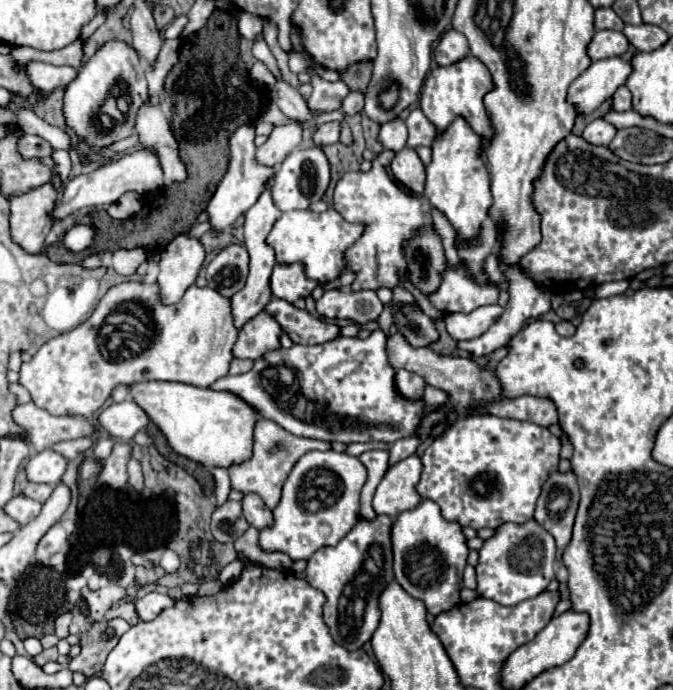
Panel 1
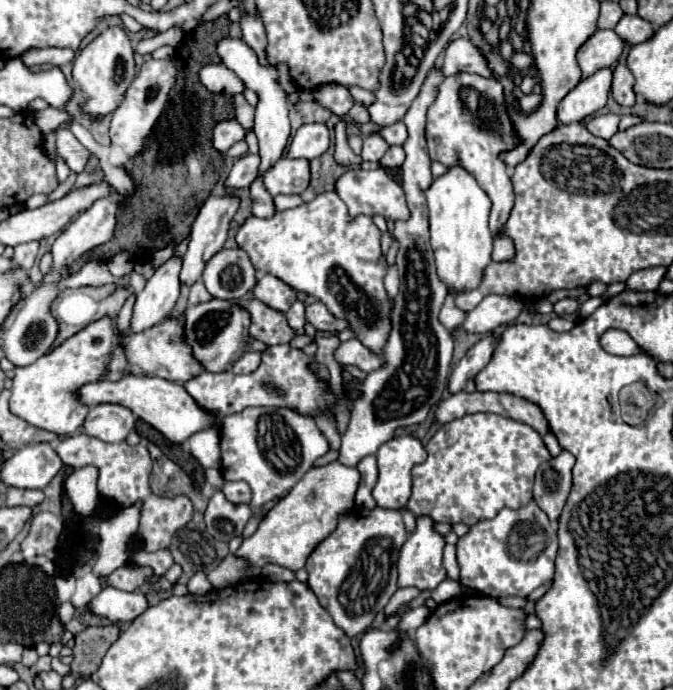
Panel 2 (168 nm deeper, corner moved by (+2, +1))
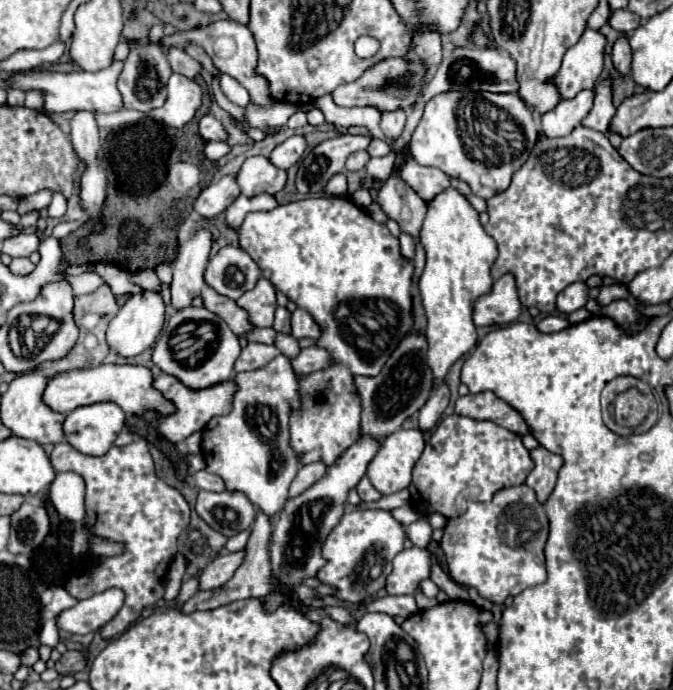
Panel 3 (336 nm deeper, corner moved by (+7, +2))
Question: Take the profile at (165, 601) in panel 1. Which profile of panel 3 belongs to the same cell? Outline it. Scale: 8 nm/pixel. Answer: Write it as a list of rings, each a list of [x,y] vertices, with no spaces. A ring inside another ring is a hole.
[[[108,588],[92,598],[80,600],[74,608],[64,610],[58,616],[58,628],[70,634],[88,634],[110,622],[124,606],[124,592]]]

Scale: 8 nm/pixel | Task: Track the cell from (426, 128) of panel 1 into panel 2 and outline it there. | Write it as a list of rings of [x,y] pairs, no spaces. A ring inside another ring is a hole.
[[[403,121],[393,123],[389,127],[381,127],[379,135],[389,143],[389,145],[401,145],[405,141],[405,125]]]

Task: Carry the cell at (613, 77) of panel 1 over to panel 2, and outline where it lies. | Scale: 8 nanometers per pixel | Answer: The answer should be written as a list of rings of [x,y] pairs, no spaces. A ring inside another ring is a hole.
[[[601,69],[589,79],[583,79],[557,105],[557,121],[569,125],[597,113],[607,103],[609,89],[611,89],[611,69]]]

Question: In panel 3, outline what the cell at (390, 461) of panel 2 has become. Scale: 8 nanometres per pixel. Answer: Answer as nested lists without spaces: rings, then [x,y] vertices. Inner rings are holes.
[[[400,428],[384,438],[380,450],[368,464],[368,480],[382,494],[394,494],[410,486],[410,470],[424,450],[420,430]]]

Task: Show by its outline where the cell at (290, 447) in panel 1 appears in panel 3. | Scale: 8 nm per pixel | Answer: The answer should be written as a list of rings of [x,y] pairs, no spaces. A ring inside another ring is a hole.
[[[278,354],[268,366],[260,370],[236,374],[234,380],[240,382],[240,390],[234,396],[232,412],[212,418],[202,432],[202,454],[206,460],[206,470],[220,476],[226,482],[226,490],[244,492],[258,510],[264,510],[264,514],[276,514],[284,508],[288,500],[288,486],[300,470],[300,462],[296,462],[296,450],[292,450],[292,444],[288,442],[288,418],[292,410],[300,410],[300,384],[292,366],[288,366],[286,354]]]

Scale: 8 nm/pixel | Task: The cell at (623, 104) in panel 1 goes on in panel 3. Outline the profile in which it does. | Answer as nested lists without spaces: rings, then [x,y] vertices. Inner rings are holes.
[[[626,38],[616,40],[614,50],[612,50],[612,62],[614,62],[614,68],[620,76],[630,74],[630,60],[632,60],[632,50],[628,46],[628,40]]]

